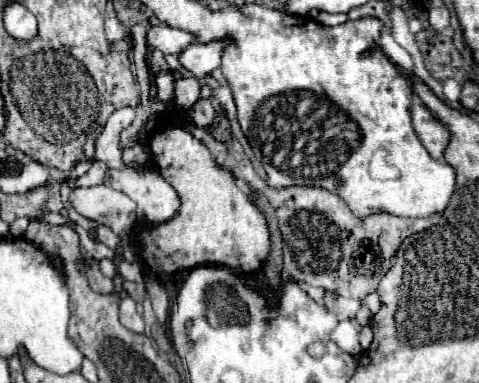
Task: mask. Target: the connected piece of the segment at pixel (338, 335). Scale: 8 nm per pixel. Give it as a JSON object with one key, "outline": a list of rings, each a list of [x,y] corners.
{"outline":[[[349,320],[339,322],[339,326],[331,334],[331,340],[335,340],[335,344],[339,344],[339,348],[343,348],[345,352],[349,352],[351,356],[359,356],[359,352],[361,352],[361,346],[359,346],[359,330]]]}

